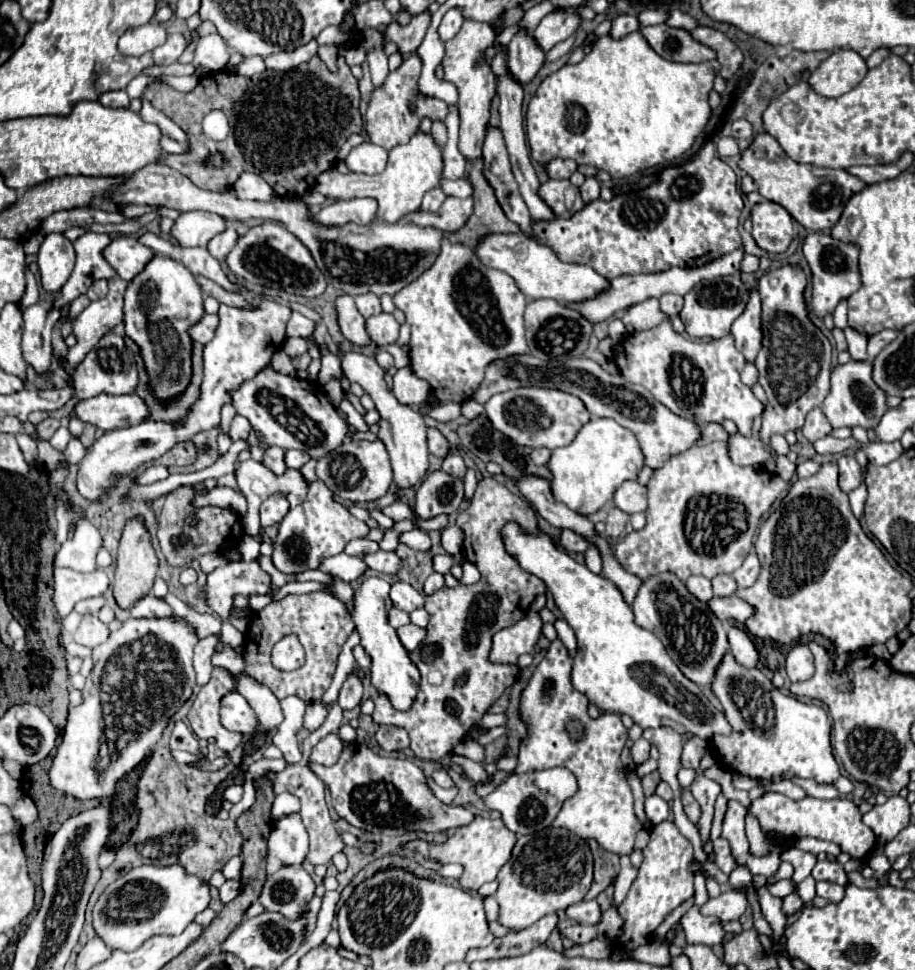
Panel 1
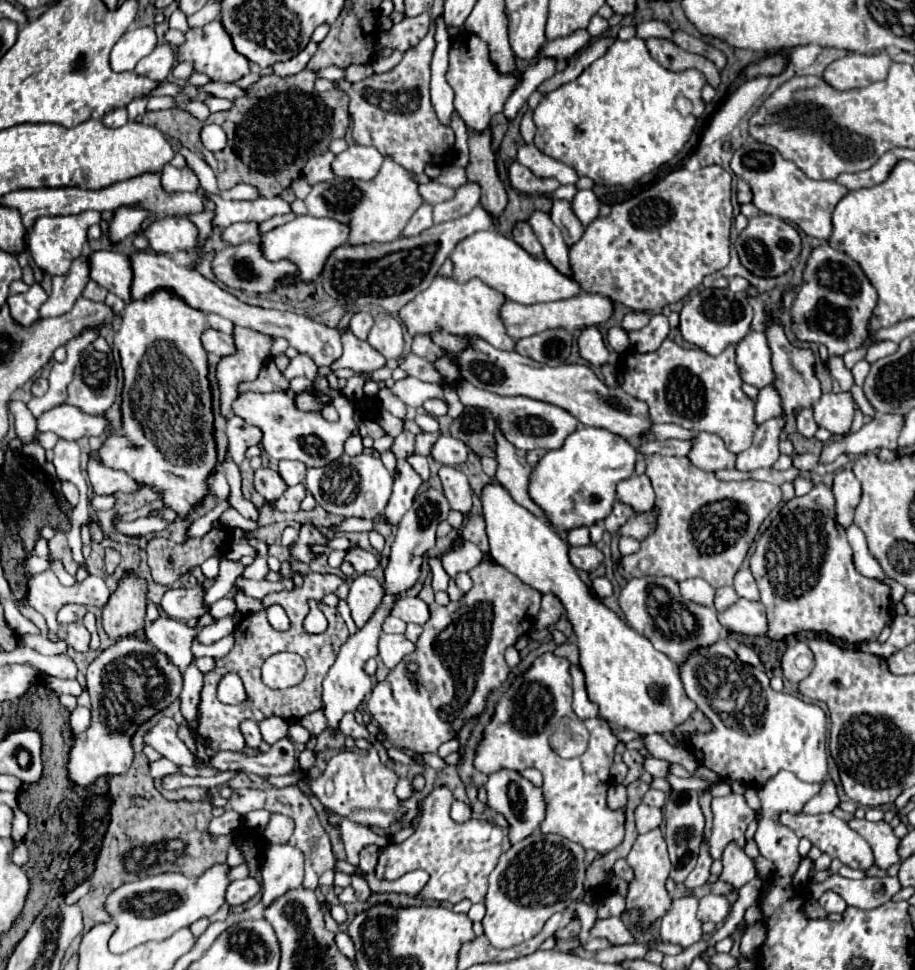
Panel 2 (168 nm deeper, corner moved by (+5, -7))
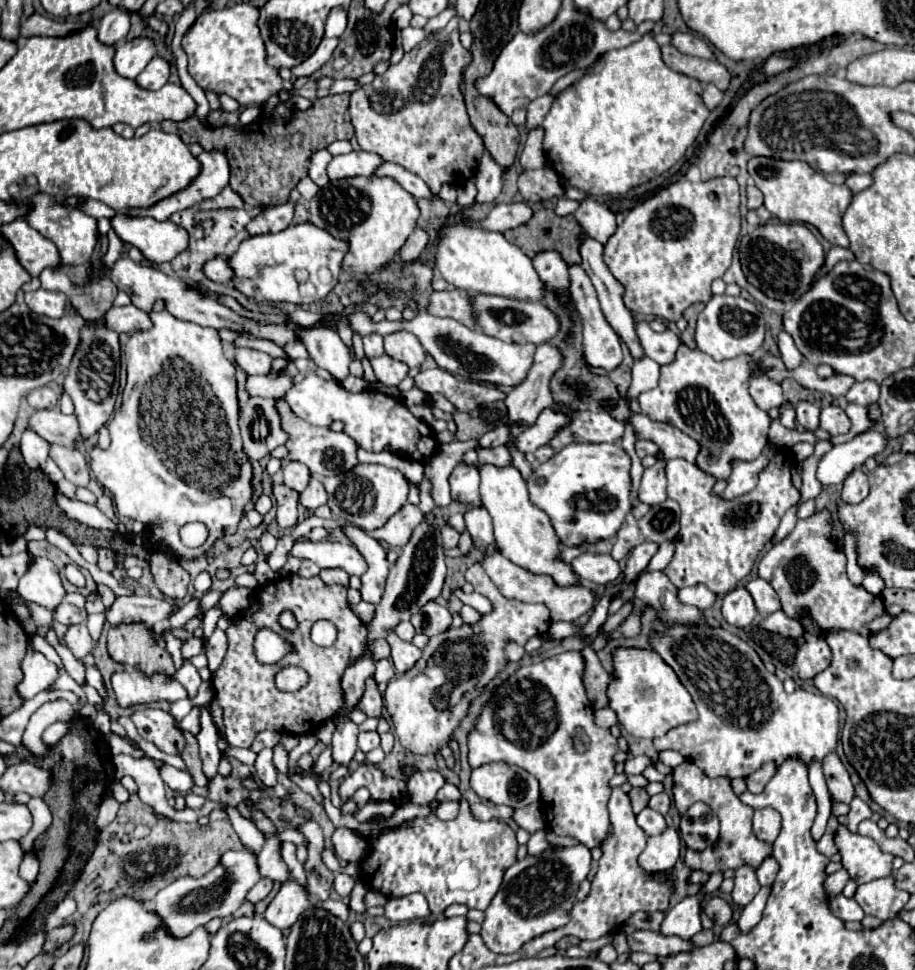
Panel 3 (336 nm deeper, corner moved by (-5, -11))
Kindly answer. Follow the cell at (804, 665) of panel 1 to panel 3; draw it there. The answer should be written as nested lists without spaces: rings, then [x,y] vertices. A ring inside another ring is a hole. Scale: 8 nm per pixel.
[[[806,633],[804,639],[804,644],[796,652],[794,664],[798,668],[800,680],[810,680],[830,666],[832,654],[824,636]]]

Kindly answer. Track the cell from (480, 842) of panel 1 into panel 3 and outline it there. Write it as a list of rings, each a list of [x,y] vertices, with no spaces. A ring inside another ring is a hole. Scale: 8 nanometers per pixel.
[[[464,798],[460,800],[458,816],[450,822],[444,822],[436,816],[414,818],[414,820],[400,824],[398,828],[388,828],[388,830],[380,832],[376,838],[370,838],[368,842],[370,842],[372,850],[360,864],[362,880],[370,888],[382,892],[388,898],[390,896],[400,898],[400,896],[408,896],[412,892],[422,892],[426,896],[426,900],[430,904],[430,912],[434,916],[440,916],[452,904],[466,904],[468,908],[486,910],[500,888],[500,880],[502,880],[504,872],[516,862],[516,850],[518,850],[516,834],[506,822],[474,820],[470,814],[470,806]]]

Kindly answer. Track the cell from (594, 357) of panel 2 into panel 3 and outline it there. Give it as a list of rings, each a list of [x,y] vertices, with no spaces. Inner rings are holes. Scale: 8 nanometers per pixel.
[[[570,264],[568,266],[568,274],[570,274],[570,296],[576,304],[576,310],[584,322],[584,358],[590,366],[594,368],[604,368],[606,372],[614,370],[620,362],[622,362],[622,348],[620,348],[620,338],[618,334],[612,330],[612,326],[606,322],[600,304],[598,304],[598,296],[596,290],[592,288],[592,282],[588,278],[588,274],[582,270],[582,266],[578,264]]]

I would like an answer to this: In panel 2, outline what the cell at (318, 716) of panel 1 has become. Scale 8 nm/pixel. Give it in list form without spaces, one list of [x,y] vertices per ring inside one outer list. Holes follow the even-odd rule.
[[[296,722],[296,724],[290,724],[290,728],[288,728],[288,738],[290,738],[294,744],[306,744],[306,742],[310,740],[310,732],[308,732],[300,722]]]

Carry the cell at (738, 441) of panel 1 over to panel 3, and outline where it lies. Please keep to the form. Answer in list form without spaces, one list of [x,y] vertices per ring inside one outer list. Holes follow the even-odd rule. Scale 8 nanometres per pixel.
[[[632,412],[630,424],[634,426],[638,438],[656,442],[662,448],[664,458],[684,458],[696,464],[700,444],[694,438],[690,438],[688,434],[684,434],[682,430],[670,424],[664,424],[664,422],[654,422],[642,412]]]

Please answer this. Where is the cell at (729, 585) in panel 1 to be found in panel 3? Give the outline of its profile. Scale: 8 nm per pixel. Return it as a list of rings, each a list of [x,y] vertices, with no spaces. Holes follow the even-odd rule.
[[[738,586],[738,588],[734,588],[732,592],[728,592],[724,596],[724,600],[722,600],[722,616],[724,616],[724,620],[728,624],[738,626],[738,628],[750,626],[758,618],[754,600],[752,600],[750,592],[744,586]]]

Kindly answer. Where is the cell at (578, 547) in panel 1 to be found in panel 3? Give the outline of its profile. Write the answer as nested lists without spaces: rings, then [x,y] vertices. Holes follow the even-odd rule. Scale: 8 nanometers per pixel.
[[[582,552],[572,560],[572,570],[582,578],[586,584],[610,584],[618,578],[620,566],[610,554],[592,554]]]

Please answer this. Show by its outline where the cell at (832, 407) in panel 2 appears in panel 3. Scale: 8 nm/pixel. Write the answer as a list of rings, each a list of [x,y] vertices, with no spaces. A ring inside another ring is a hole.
[[[826,406],[822,408],[822,414],[820,414],[820,428],[830,432],[830,436],[838,436],[838,434],[848,434],[852,428],[852,422],[842,408]]]

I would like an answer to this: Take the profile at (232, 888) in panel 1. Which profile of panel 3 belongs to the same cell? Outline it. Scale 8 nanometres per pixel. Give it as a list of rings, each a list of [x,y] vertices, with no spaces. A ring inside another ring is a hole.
[[[260,878],[260,880],[254,884],[254,888],[248,892],[246,900],[252,902],[252,904],[256,904],[256,902],[260,902],[262,898],[266,898],[266,896],[270,894],[270,890],[272,890],[272,880],[270,880],[270,878]]]

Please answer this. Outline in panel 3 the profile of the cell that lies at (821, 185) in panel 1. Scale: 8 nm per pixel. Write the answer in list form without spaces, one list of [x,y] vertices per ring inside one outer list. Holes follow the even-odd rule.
[[[754,156],[748,160],[748,174],[754,178],[756,186],[764,194],[766,210],[780,218],[782,222],[802,222],[812,224],[830,244],[848,248],[848,236],[842,230],[842,214],[852,200],[852,192],[848,186],[830,184],[824,176],[812,170],[806,162],[786,162],[766,156]]]

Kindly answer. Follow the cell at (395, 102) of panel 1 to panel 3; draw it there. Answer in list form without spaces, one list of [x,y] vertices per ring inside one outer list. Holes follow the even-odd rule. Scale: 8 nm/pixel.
[[[454,16],[444,30],[434,34],[430,40],[420,42],[412,52],[404,54],[398,64],[390,66],[384,74],[378,74],[372,84],[362,86],[350,96],[350,116],[360,148],[376,152],[384,160],[394,162],[420,176],[436,194],[444,182],[456,186],[464,184],[466,178],[472,178],[476,164],[484,154],[484,144],[468,120],[466,104],[460,94],[462,72],[470,64],[472,56],[466,48],[462,48],[458,40],[458,20],[460,18]]]

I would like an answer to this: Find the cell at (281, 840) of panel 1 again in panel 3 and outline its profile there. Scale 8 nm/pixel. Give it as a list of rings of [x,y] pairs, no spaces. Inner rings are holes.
[[[288,872],[288,880],[282,884],[280,892],[272,898],[270,906],[266,908],[264,918],[278,926],[282,934],[288,934],[288,928],[298,920],[300,912],[310,906],[310,892]]]

